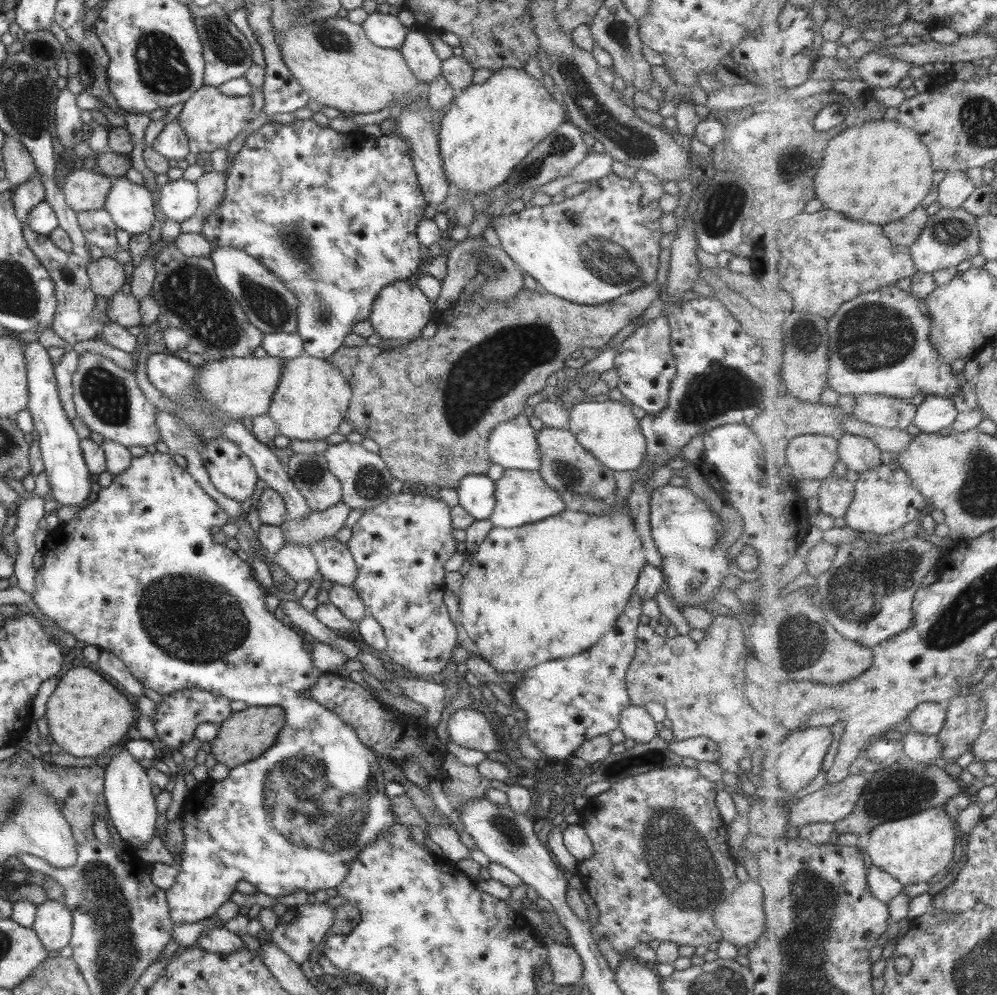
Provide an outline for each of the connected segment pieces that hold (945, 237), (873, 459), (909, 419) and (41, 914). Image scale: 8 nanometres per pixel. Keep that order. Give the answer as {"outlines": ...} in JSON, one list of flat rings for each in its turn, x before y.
{"outlines":[[[942,207,938,213,930,216,925,230,915,244,910,246,917,270,932,274,942,268,959,266,961,262,971,260,975,254,980,254,980,230,977,227,977,218,961,207]],[[845,433,838,439,838,455,849,470,862,473,881,466,881,450,873,440,866,436]],[[861,395,855,398,853,416,875,426,913,430,917,405,910,400,887,395]],[[46,899,36,906,31,929,46,951,59,951,68,945,71,938,71,911,62,903,62,899]]]}

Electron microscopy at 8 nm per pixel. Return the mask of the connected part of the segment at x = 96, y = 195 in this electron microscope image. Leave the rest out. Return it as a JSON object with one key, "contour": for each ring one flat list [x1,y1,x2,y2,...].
{"contour":[[75,170,59,184,65,204,73,213,103,209,104,200,112,185,112,178,93,174,87,170]]}

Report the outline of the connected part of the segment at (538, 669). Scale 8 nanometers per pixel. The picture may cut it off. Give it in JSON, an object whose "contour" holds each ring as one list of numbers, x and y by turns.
{"contour":[[632,593,613,629,597,643,581,654,528,668,513,684,514,708,526,715,524,731,540,754,555,760,571,758,583,741,618,728,619,714,630,705,625,675,636,647,641,606,642,601]]}

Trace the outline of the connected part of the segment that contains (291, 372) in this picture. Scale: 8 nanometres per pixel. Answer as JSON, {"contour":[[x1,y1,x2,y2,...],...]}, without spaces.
{"contour":[[302,354,283,362,266,415,285,438,299,441,325,439,337,430,350,398,351,389,336,368,329,365,325,359]]}

